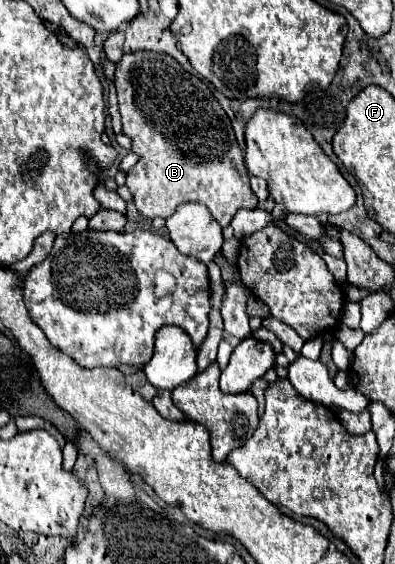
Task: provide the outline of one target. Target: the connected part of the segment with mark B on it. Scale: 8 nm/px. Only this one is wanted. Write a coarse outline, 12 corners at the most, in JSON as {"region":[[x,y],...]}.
{"region":[[169,54],[115,66],[145,218],[257,208],[231,122]]}

